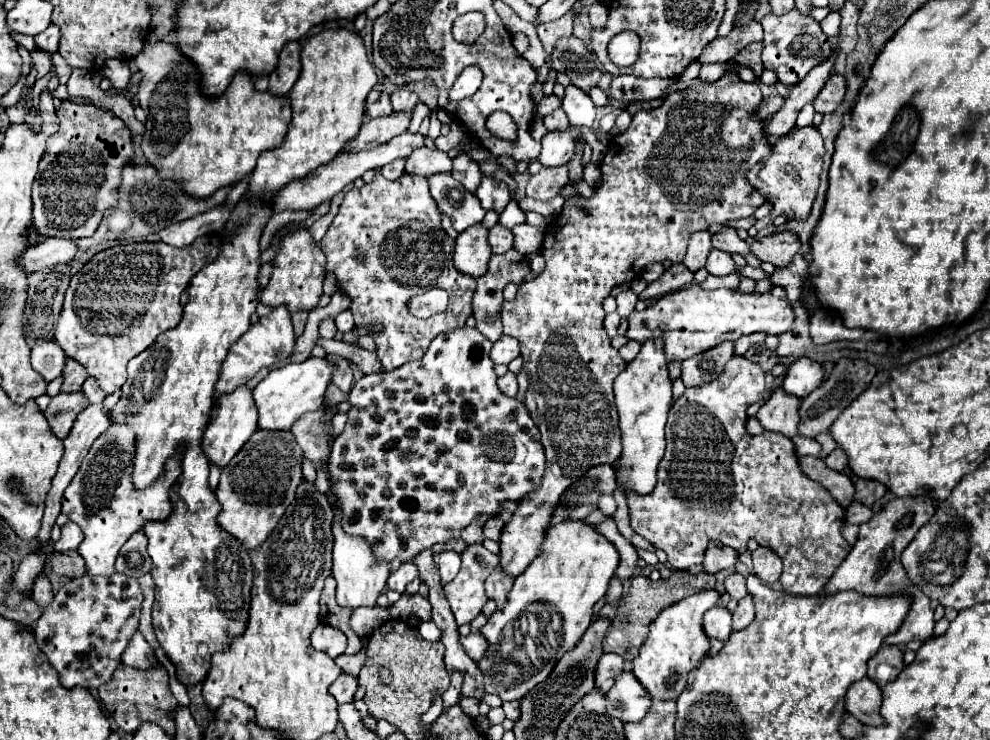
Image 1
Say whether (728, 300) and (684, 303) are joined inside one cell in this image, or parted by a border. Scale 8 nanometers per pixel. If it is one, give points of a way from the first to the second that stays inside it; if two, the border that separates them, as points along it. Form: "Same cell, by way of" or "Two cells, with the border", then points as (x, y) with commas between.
Same cell, by way of (706, 307)

